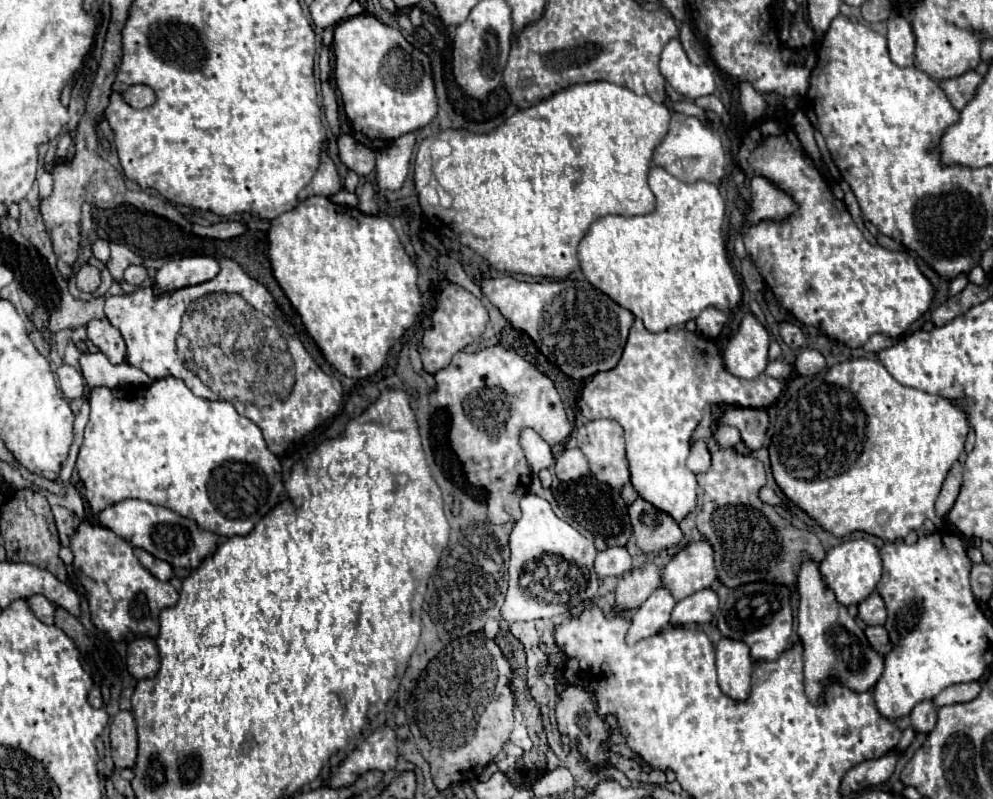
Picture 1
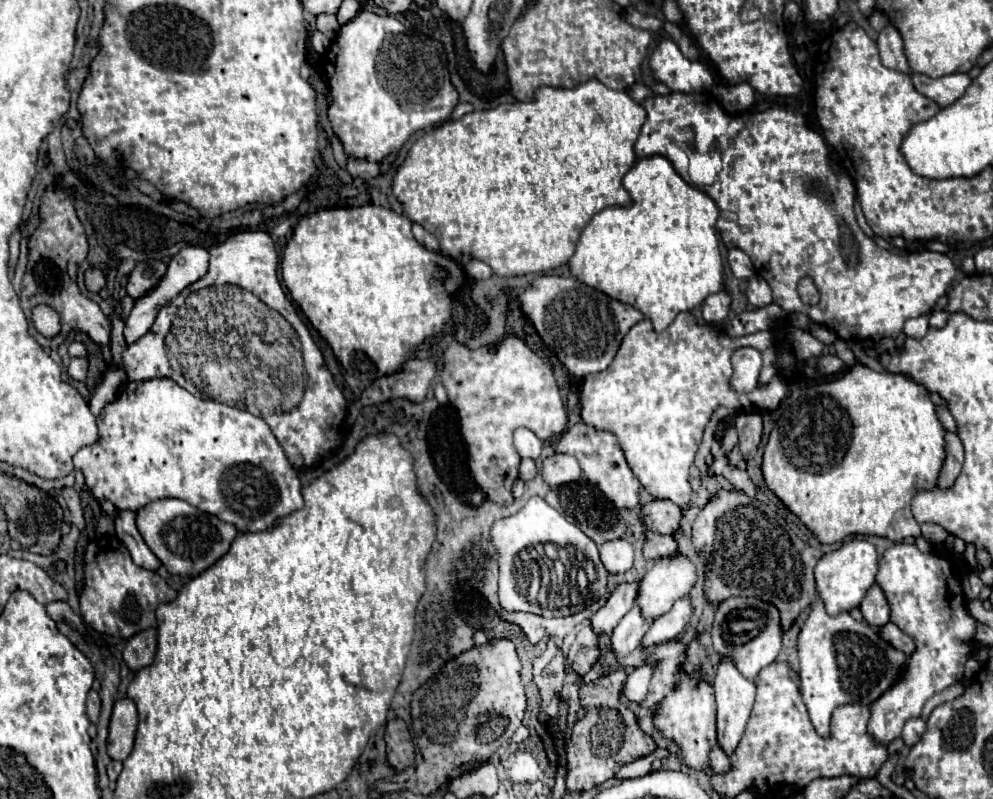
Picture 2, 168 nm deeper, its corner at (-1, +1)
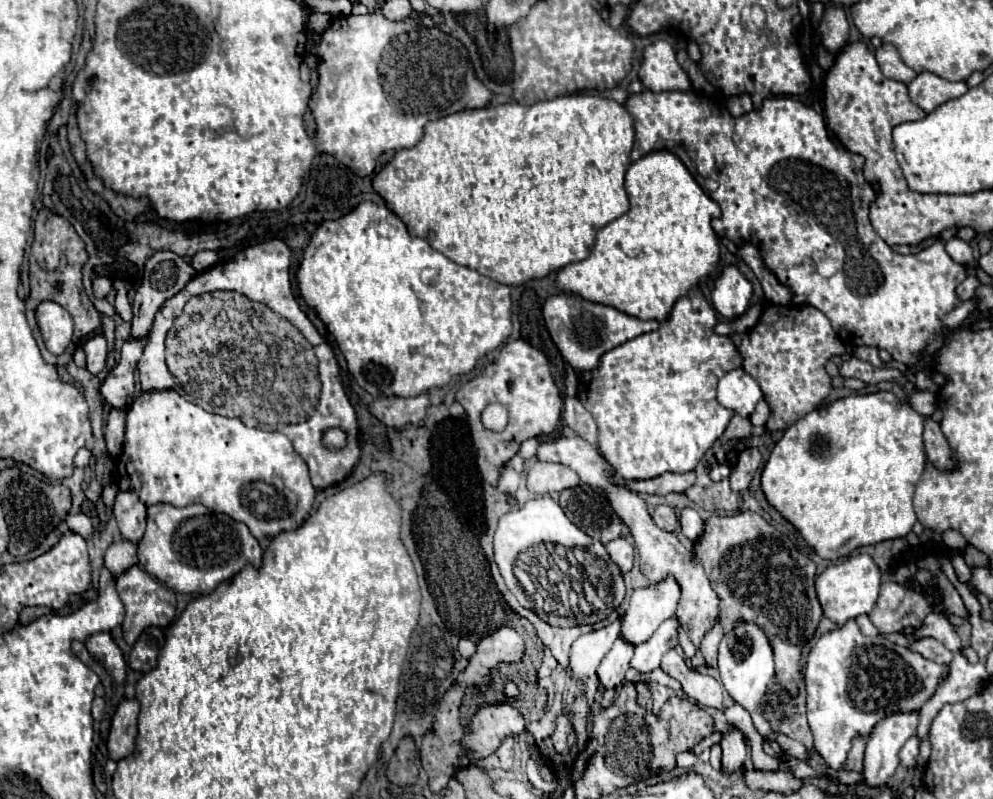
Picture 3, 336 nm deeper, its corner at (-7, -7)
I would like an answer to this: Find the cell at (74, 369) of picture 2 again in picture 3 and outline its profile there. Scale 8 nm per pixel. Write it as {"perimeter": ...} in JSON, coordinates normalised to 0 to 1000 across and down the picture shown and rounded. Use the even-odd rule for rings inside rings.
{"perimeter":[[[95,421],[85,431],[87,441],[87,461],[91,468],[101,468],[107,458],[107,426],[103,421]]]}

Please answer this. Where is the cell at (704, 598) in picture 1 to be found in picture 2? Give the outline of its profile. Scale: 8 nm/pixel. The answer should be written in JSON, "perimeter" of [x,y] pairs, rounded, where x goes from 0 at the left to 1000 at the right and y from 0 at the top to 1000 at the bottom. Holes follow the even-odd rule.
{"perimeter":[[[689,746],[685,751],[681,751],[681,756],[675,761],[675,766],[671,766],[669,771],[665,771],[663,776],[659,776],[653,786],[653,791],[649,793],[645,809],[647,811],[657,811],[657,809],[665,809],[669,804],[681,801],[685,791],[689,791],[689,786],[693,783],[697,771],[697,756],[695,748]]]}

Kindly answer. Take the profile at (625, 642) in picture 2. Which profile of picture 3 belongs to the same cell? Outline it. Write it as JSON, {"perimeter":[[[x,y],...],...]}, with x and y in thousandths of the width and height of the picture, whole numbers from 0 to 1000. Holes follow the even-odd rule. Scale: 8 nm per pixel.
{"perimeter":[[[622,798],[612,816],[612,821],[602,834],[600,844],[608,861],[618,861],[628,854],[628,844],[634,836],[634,826],[638,821],[638,806],[630,806],[630,801]]]}

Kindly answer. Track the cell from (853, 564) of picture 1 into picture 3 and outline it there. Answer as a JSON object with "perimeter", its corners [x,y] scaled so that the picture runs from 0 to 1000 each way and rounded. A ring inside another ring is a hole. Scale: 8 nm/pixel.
{"perimeter":[[[862,693],[850,701],[848,706],[834,708],[822,723],[822,741],[828,756],[830,771],[836,773],[844,783],[852,781],[856,773],[874,768],[884,751],[884,738],[886,738],[886,713],[874,693]]]}

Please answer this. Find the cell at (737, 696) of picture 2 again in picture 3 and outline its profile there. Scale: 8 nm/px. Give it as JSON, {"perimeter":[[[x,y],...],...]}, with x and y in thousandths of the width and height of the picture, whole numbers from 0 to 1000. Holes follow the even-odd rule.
{"perimeter":[[[733,909],[733,914],[727,919],[727,926],[725,926],[725,936],[727,936],[727,964],[731,969],[737,969],[741,964],[747,961],[749,951],[751,951],[751,921],[745,911],[741,909]]]}

